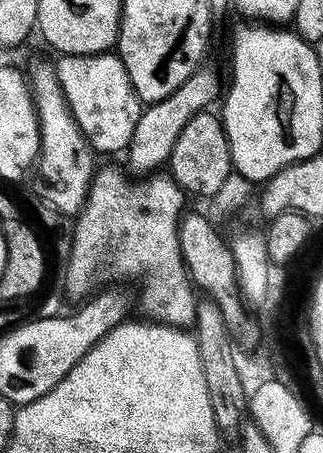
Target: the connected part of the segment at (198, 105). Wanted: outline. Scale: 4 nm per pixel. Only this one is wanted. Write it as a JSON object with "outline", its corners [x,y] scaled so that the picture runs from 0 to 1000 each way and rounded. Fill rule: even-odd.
{"outline":[[[616,148],[594,168],[570,179],[520,216],[461,230],[412,289],[412,307],[393,327],[390,344],[402,351],[402,369],[421,386],[458,386],[492,375],[526,349],[533,325],[554,305],[557,289],[594,254],[635,247],[678,221],[687,205],[687,181],[656,152]]]}

